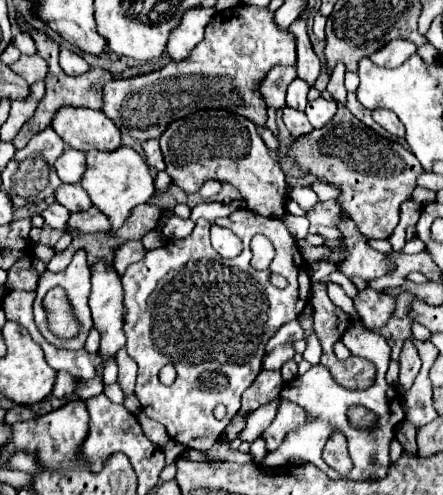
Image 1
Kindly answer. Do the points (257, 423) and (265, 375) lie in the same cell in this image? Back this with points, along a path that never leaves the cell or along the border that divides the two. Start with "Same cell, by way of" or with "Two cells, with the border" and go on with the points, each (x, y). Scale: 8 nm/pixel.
Two cells, with the border (249, 414), (253, 411), (256, 411), (259, 407), (263, 407), (264, 404), (269, 404), (272, 400), (278, 399), (278, 396), (281, 396)

